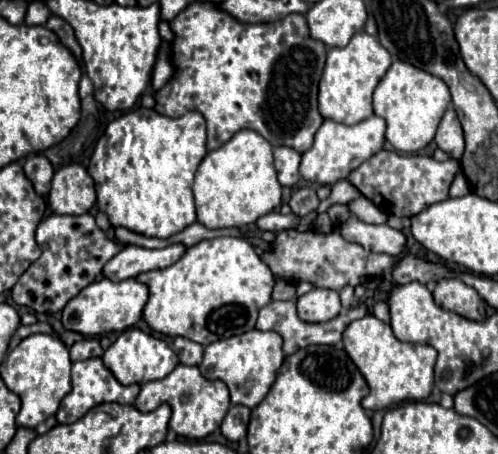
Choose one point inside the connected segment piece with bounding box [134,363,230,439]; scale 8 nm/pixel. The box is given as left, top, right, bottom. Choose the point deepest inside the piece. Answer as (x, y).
(201, 410)

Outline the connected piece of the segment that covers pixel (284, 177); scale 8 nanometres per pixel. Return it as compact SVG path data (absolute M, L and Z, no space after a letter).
M274 147L274 167L278 171L278 181L284 187L294 187L300 179L298 175L298 165L300 165L300 153L292 147Z

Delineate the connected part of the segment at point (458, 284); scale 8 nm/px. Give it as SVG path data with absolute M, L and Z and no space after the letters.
M440 279L434 289L434 301L440 307L458 313L470 321L482 321L480 295L476 293L476 289L464 285L460 279Z

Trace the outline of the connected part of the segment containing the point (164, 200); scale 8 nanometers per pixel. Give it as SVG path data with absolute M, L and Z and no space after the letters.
M134 109L108 123L104 135L98 139L88 175L96 183L96 203L114 227L126 227L134 233L168 239L196 221L196 207L192 195L192 181L200 161L206 155L206 121L198 111L188 111L182 117L170 119L154 113L154 109Z

